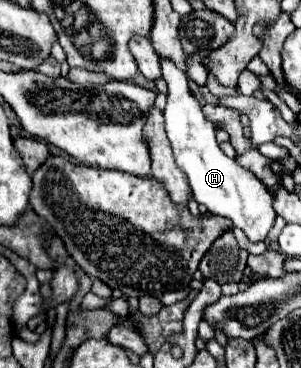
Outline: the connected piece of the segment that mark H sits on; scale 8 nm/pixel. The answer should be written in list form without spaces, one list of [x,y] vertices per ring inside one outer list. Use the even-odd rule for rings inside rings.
[[[162,61],[162,71],[164,81],[168,83],[168,103],[164,109],[166,133],[174,151],[176,165],[186,173],[196,201],[204,205],[208,213],[228,217],[234,227],[242,229],[252,243],[264,241],[276,219],[276,213],[270,205],[270,193],[250,171],[242,169],[232,157],[226,157],[224,151],[218,147],[214,125],[206,121],[202,105],[190,93],[186,75],[178,73],[178,69],[170,65],[170,61]]]

